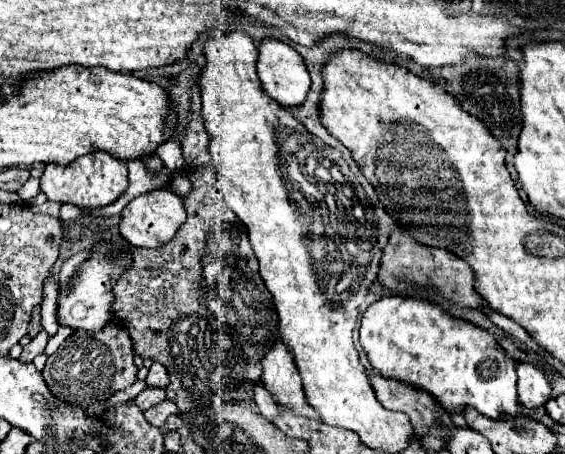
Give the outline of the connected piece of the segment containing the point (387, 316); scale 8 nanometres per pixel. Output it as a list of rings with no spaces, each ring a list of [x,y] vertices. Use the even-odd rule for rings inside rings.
[[[385,296],[373,302],[363,314],[359,342],[367,354],[367,360],[375,370],[379,370],[381,376],[407,382],[413,388],[431,394],[449,414],[463,412],[467,406],[473,406],[493,420],[519,416],[521,404],[517,400],[515,386],[515,360],[507,356],[507,352],[495,342],[491,332],[465,320],[451,318],[431,302],[403,296]]]

